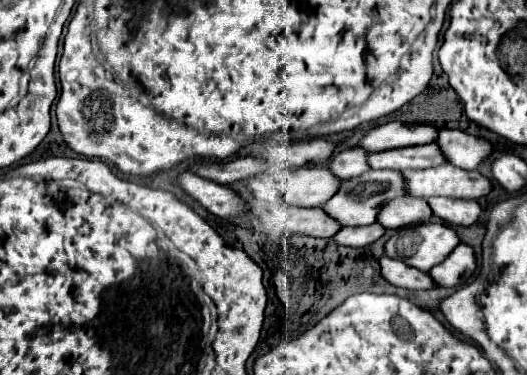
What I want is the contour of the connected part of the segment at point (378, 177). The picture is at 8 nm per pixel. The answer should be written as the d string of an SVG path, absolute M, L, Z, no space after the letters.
M371 169L371 171L367 171L367 175L343 181L341 191L337 191L337 195L333 195L333 199L329 199L329 203L325 203L323 209L329 211L329 215L333 215L333 219L341 221L341 225L361 227L361 225L375 223L381 207L403 195L407 195L407 189L405 189L405 177L399 171L389 171L389 169L373 171Z

